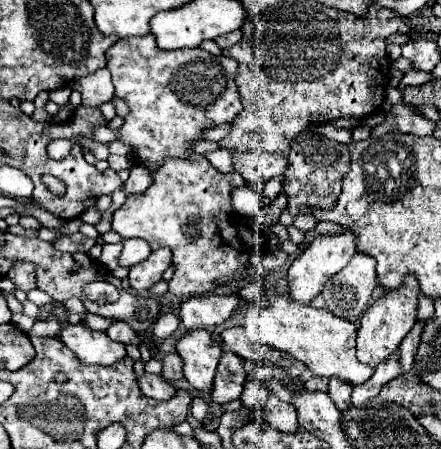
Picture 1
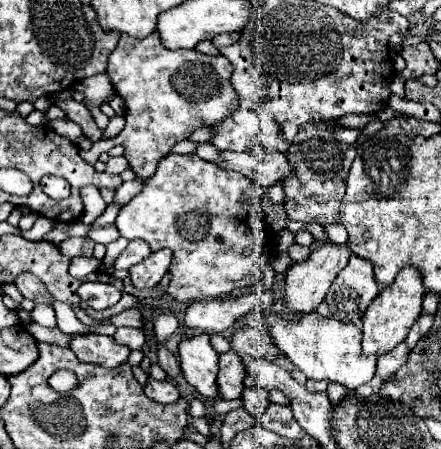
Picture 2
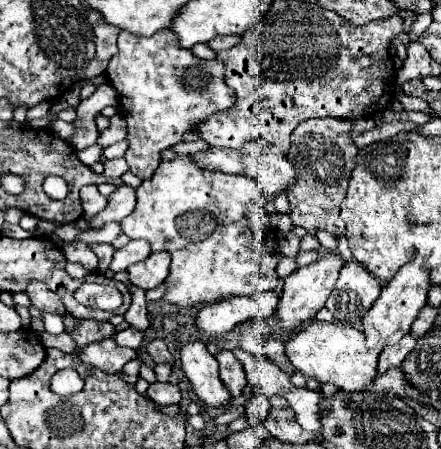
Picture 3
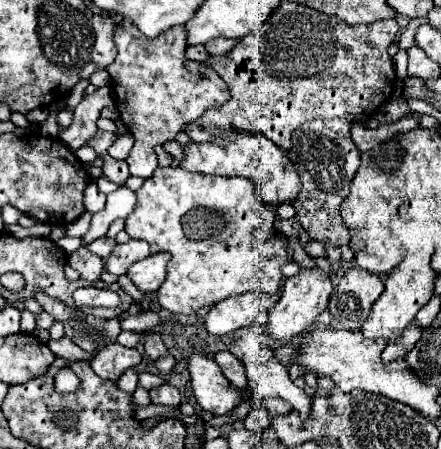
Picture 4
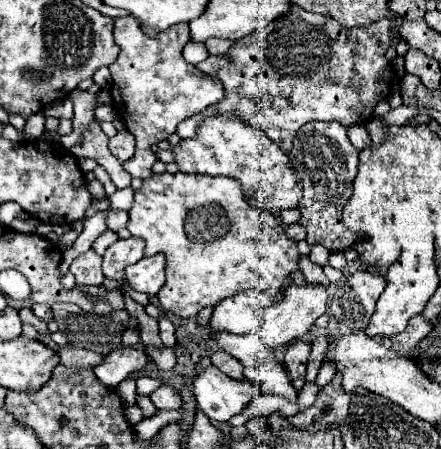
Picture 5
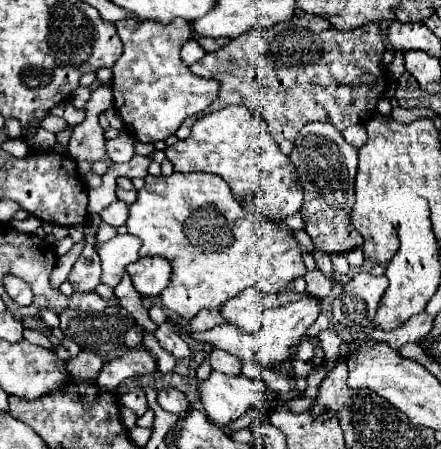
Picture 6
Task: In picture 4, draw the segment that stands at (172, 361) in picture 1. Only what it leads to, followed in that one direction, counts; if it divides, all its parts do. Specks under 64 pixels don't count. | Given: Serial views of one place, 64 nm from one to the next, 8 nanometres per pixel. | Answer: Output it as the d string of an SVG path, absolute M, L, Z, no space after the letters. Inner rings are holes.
M146 330L144 334L146 334L146 336L144 336L144 350L146 350L146 354L148 354L152 360L158 360L160 356L168 354L168 350L166 350L166 346L164 346L164 342L162 342L162 338L160 338L158 332Z

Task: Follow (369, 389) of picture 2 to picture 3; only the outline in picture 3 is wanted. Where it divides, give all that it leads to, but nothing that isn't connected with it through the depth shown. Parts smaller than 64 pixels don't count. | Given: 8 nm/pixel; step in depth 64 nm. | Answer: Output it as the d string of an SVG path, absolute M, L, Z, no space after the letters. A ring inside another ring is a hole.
M408 334L400 340L400 344L394 344L394 346L388 346L382 350L380 354L380 364L378 364L378 372L386 372L388 368L392 366L400 366L402 360L408 356L408 352L414 348L416 340Z

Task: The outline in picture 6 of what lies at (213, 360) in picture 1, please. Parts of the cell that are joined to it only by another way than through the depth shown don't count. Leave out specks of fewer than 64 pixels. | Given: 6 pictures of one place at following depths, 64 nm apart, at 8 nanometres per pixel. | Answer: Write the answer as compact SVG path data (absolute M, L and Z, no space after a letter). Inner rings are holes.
M212 372L208 380L200 382L198 390L206 414L214 424L230 424L256 406L264 406L264 410L270 408L266 384L242 374L226 376L222 372Z

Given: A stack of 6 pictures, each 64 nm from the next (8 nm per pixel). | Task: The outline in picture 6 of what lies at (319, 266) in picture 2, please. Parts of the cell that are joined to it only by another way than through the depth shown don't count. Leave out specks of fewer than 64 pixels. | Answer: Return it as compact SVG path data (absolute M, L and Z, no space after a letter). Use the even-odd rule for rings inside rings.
M308 294L302 300L288 304L284 308L268 308L264 312L262 328L256 334L256 338L258 338L258 350L256 350L258 362L264 364L266 368L278 368L280 364L284 364L292 354L290 348L300 342L304 330L318 318L318 314L320 314L320 302Z

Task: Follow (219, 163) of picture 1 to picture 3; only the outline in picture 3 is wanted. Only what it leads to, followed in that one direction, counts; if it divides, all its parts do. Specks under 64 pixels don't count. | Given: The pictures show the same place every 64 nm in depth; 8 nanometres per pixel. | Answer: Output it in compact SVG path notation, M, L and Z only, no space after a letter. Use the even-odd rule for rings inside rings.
M194 140L194 142L180 142L180 144L174 144L172 152L176 156L190 156L194 152L200 152L200 150L206 150L208 144L202 142L202 140Z

